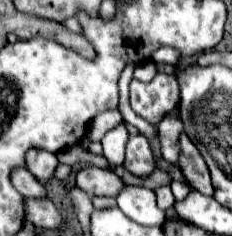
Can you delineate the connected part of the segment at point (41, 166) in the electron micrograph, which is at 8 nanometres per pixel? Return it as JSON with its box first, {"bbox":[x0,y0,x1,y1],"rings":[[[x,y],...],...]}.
{"bbox":[25,148,57,182],"rings":[[[31,148],[25,156],[25,166],[27,170],[39,180],[45,182],[53,176],[55,168],[57,168],[57,156],[53,152],[47,152],[43,148]]]}

